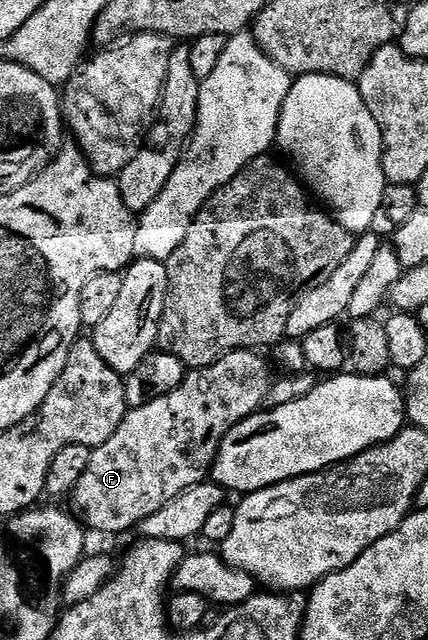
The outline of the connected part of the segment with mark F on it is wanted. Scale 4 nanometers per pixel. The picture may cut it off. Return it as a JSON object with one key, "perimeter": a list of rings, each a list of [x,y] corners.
{"perimeter":[[[255,350],[230,351],[217,363],[189,370],[174,393],[166,393],[166,397],[158,397],[158,401],[150,401],[150,405],[131,408],[122,425],[114,429],[114,437],[93,450],[86,473],[82,473],[78,485],[72,490],[71,510],[81,524],[108,535],[120,535],[131,527],[132,530],[139,528],[150,513],[158,513],[158,509],[174,501],[174,497],[186,489],[205,482],[211,476],[226,433],[265,406],[274,375],[268,372],[268,363],[260,355],[263,354]]]}

